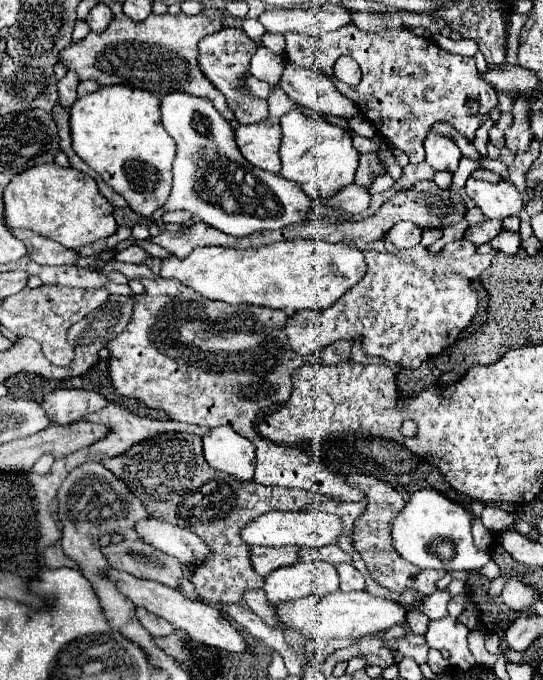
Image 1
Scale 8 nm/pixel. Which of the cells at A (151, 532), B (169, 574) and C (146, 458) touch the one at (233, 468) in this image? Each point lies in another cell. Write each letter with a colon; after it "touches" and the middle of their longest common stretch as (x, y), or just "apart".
A: apart
B: apart
C: touches (220, 470)

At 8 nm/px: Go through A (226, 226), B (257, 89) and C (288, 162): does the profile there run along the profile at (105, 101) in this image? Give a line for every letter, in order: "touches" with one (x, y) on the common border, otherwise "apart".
A: touches (174, 150)
B: apart
C: apart

